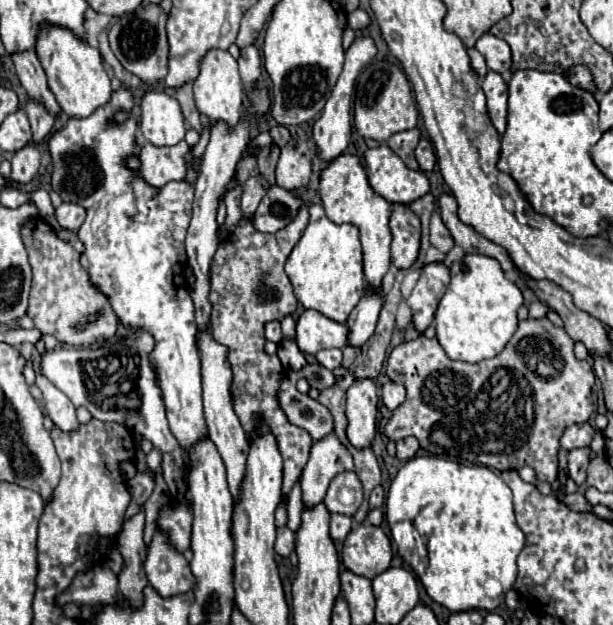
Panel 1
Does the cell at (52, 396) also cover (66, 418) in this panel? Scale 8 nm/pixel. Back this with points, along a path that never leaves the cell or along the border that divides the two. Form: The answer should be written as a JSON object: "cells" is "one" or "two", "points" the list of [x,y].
{"cells":"one","points":[[64,407]]}

